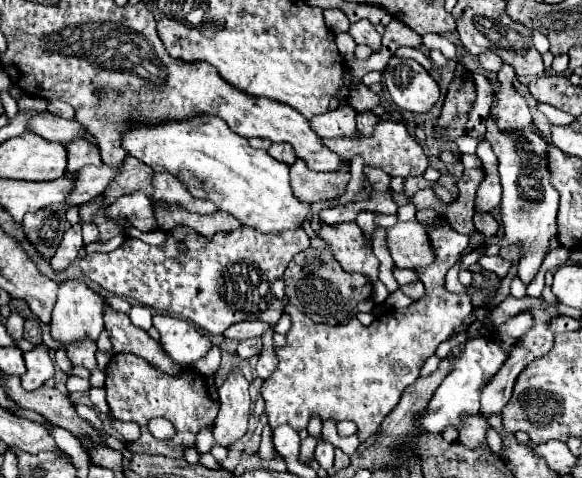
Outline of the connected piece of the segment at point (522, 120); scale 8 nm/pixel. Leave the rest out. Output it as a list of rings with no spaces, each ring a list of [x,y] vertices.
[[[503,65],[497,73],[499,90],[496,91],[497,107],[493,109],[495,121],[509,131],[517,131],[521,127],[533,125],[529,105],[513,87],[515,69],[511,65]]]

